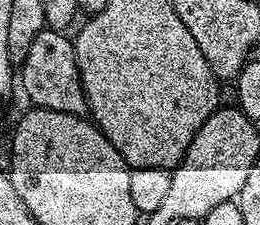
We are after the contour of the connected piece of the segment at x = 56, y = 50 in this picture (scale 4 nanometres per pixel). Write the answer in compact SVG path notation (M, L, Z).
M45 29L37 33L29 48L29 57L21 64L21 91L28 95L36 107L53 109L70 115L88 114L87 98L83 92L83 82L79 80L79 66L75 60L75 45L66 39L59 29Z

